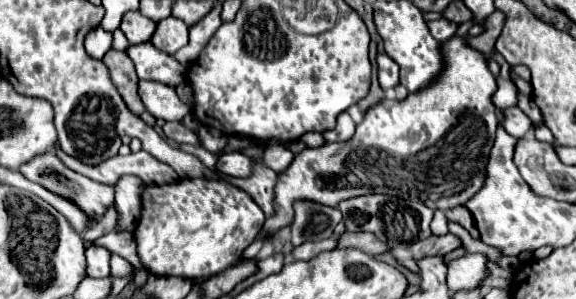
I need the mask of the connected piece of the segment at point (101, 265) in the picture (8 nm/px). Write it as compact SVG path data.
M89 245L85 249L87 257L87 275L89 277L107 277L109 275L109 259L111 251L99 245Z

